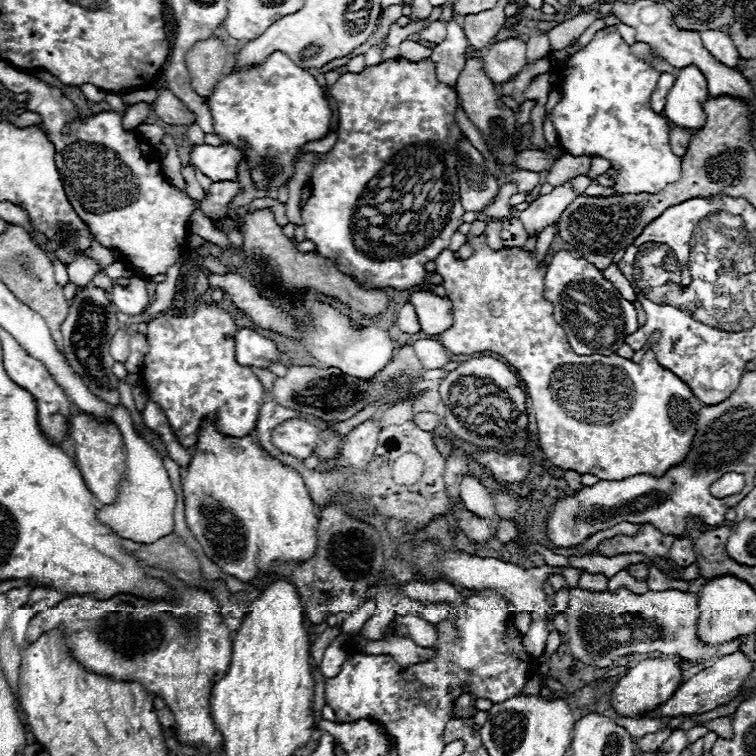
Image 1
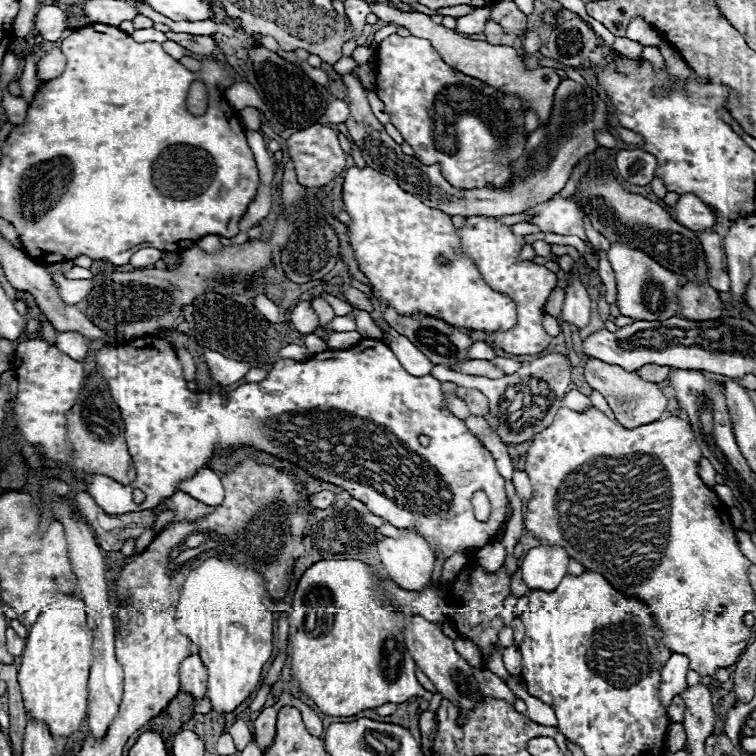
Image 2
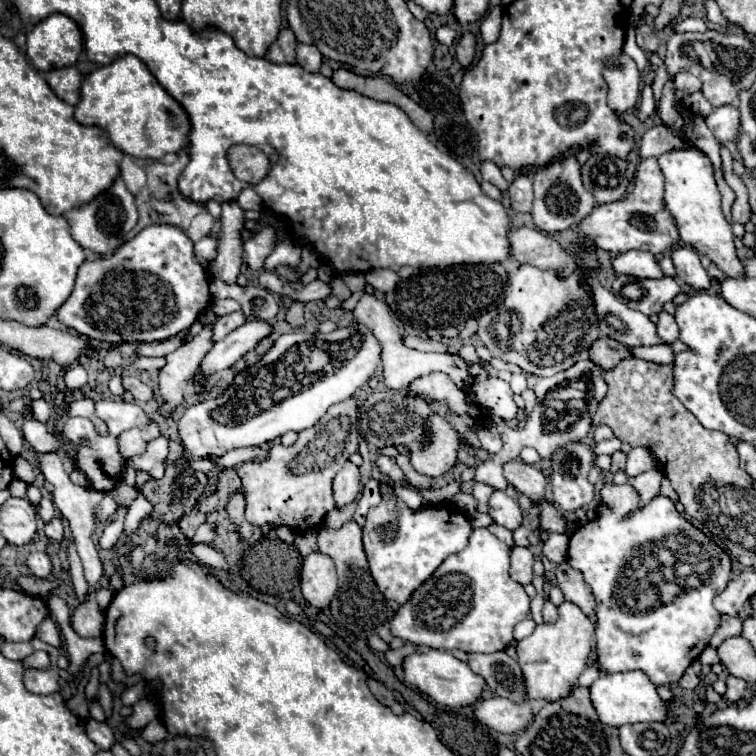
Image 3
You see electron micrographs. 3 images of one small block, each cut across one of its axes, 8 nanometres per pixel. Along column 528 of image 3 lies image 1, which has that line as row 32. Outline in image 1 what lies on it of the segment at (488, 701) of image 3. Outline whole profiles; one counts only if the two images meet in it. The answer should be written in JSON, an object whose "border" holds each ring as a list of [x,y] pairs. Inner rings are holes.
{"border":[[[706,30],[700,34],[704,48],[722,64],[736,68],[740,62],[740,54],[736,50],[736,46],[732,44],[732,40],[728,38],[728,34],[720,32],[720,30]]]}

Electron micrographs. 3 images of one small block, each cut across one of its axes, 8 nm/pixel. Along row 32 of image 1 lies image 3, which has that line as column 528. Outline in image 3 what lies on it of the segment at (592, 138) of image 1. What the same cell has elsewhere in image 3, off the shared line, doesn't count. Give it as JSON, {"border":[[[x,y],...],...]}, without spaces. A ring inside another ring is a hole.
{"border":[[[476,528],[474,534],[470,536],[470,544],[468,544],[464,550],[460,550],[458,554],[450,554],[450,556],[442,562],[442,566],[410,596],[410,600],[408,600],[404,606],[400,606],[400,610],[396,612],[396,616],[394,616],[392,622],[390,622],[392,636],[402,638],[404,642],[412,642],[412,644],[418,644],[418,646],[428,646],[428,648],[438,648],[438,650],[454,650],[454,648],[460,648],[460,650],[464,650],[464,652],[500,652],[500,650],[504,650],[504,648],[514,640],[514,636],[512,636],[514,626],[516,626],[518,622],[530,618],[530,596],[524,592],[522,584],[518,584],[516,580],[510,578],[510,552],[512,552],[512,550],[510,550],[504,542],[500,542],[488,528]]]}

